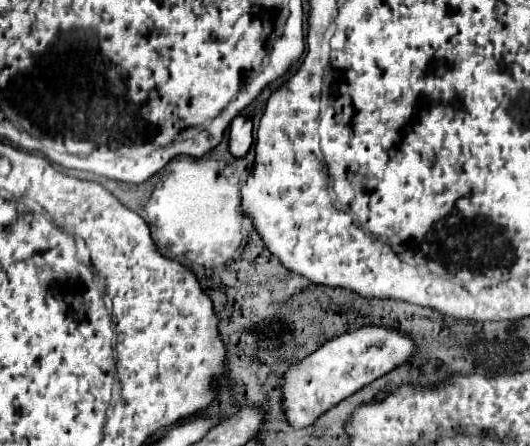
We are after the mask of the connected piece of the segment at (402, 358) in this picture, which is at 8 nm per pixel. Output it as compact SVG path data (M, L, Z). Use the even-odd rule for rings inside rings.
M362 327L352 333L340 335L324 343L318 351L308 355L304 361L292 365L282 381L286 417L292 427L310 427L338 401L360 391L378 377L390 373L398 365L404 365L414 355L414 339L392 327Z

